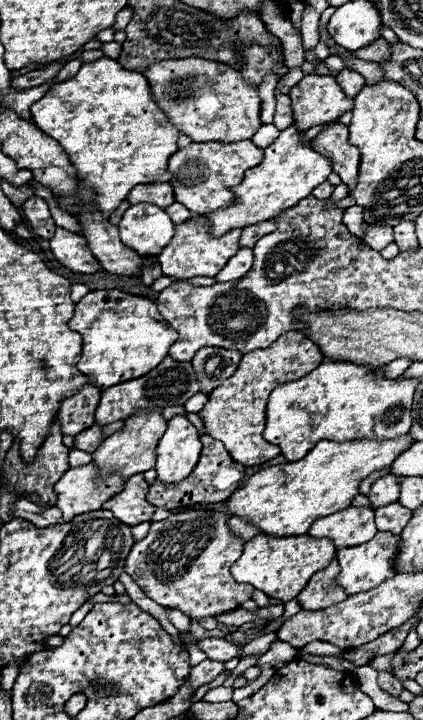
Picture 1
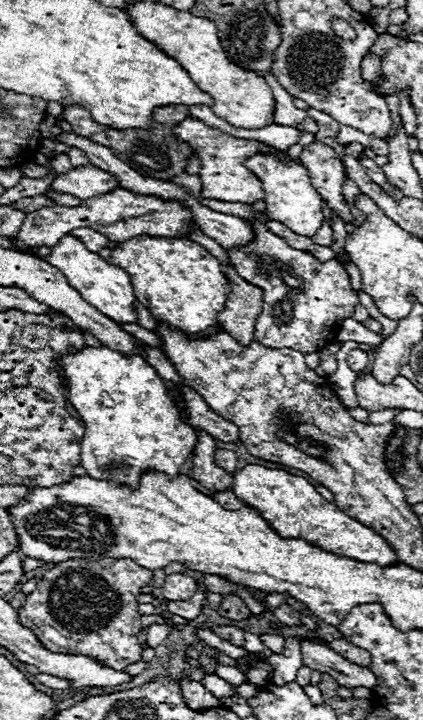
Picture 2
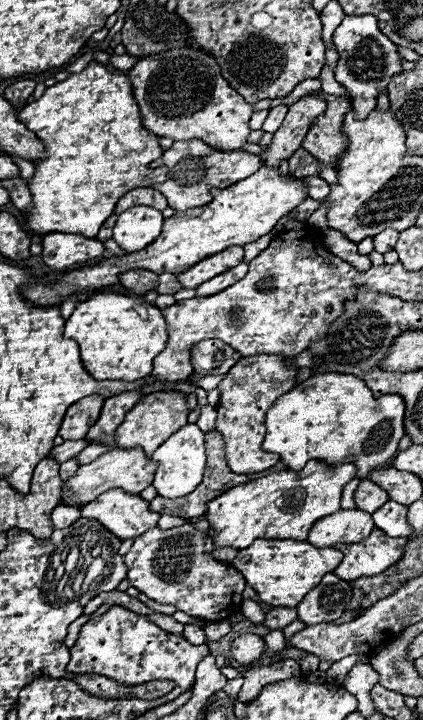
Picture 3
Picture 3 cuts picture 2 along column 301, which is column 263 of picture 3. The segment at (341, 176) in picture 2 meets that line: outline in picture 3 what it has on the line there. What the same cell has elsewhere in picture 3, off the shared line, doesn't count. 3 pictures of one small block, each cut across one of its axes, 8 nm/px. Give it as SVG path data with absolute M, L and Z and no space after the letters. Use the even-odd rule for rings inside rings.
M316 92L306 94L298 102L294 102L282 126L274 134L274 142L268 146L268 152L260 154L260 160L264 160L264 164L278 166L282 158L290 158L304 142L304 136L308 134L308 128L312 126L312 122L324 114L326 104L328 102L320 98Z

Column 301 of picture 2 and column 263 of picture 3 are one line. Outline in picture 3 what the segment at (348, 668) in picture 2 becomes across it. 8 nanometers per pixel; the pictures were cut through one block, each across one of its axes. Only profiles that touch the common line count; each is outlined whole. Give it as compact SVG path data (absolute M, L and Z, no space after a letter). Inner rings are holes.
M244 634L232 642L230 656L240 664L250 664L264 654L264 640L256 634Z

